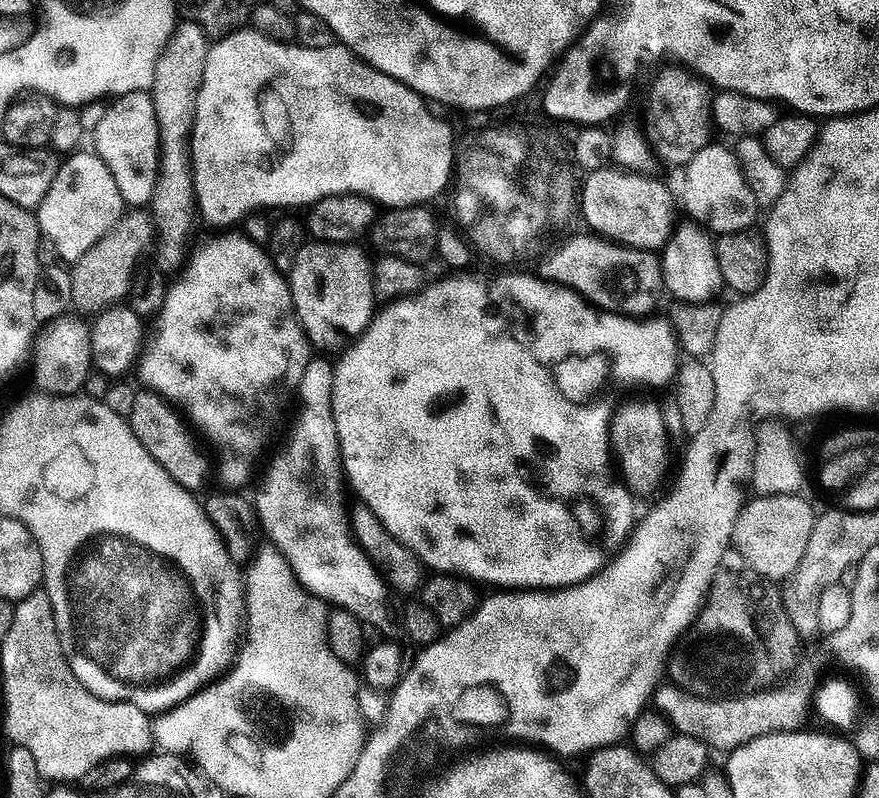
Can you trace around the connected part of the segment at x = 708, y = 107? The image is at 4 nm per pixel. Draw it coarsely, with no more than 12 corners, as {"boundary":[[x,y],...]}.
{"boundary":[[684,66],[652,84],[652,151],[685,166],[710,143],[713,93]]}

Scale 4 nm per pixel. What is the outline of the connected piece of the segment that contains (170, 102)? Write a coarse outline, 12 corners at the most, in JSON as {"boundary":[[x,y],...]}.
{"boundary":[[180,22],[150,95],[160,162],[150,201],[154,260],[189,247],[190,141],[209,47]]}

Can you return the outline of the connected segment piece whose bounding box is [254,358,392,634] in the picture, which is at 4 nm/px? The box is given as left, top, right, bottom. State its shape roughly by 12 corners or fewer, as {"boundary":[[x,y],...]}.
{"boundary":[[334,364],[254,499],[309,594],[384,634],[390,589],[352,535]]}

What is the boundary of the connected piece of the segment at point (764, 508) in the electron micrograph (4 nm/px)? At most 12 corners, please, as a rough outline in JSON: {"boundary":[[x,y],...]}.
{"boundary":[[800,494],[757,495],[731,547],[768,582],[802,562],[817,509]]}

